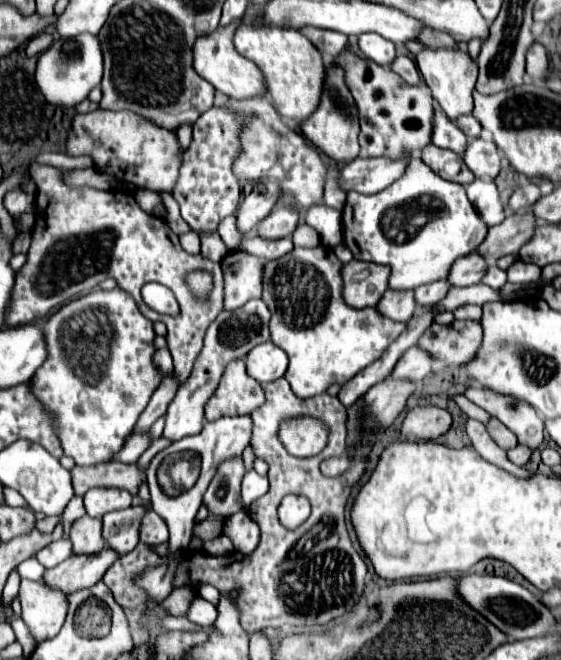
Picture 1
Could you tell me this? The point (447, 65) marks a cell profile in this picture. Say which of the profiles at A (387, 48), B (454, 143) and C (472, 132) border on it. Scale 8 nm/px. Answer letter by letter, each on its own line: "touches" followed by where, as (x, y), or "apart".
A: apart
B: touches (445, 114)
C: touches (463, 115)

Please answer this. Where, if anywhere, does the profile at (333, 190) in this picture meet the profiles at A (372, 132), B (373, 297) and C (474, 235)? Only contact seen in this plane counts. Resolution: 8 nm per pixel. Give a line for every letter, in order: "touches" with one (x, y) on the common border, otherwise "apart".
A: apart
B: apart
C: touches (345, 200)

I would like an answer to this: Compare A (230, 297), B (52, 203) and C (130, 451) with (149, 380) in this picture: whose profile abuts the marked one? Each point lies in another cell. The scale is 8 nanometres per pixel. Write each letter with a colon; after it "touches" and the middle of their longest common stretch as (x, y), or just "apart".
A: apart
B: touches (135, 303)
C: touches (122, 446)

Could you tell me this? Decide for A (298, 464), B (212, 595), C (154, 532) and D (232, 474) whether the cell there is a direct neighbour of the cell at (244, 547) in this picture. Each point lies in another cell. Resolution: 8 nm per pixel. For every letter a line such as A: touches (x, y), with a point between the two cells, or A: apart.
A: touches (257, 543)
B: apart
C: apart
D: touches (232, 515)

